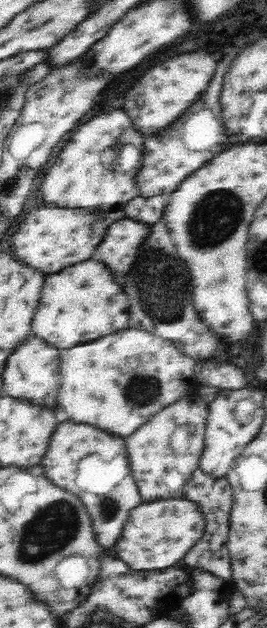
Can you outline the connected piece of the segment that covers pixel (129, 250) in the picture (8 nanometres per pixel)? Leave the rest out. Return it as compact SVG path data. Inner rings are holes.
M126 217L107 228L108 232L97 246L94 257L104 261L113 274L125 275L137 261L145 238L152 234L152 224Z

